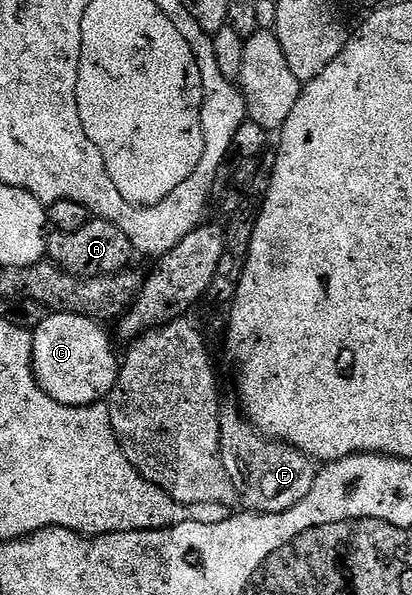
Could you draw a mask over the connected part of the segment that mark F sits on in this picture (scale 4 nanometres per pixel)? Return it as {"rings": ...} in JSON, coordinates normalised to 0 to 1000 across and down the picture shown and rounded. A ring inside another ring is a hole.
{"rings":[[[541,681],[534,687],[534,753],[544,787],[553,800],[563,800],[563,813],[578,829],[578,844],[597,849],[590,852],[600,859],[619,864],[677,864],[728,847],[728,840],[757,827],[767,795],[757,771],[711,750],[619,726],[604,703],[575,681]]]}

